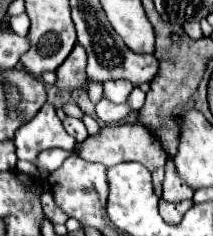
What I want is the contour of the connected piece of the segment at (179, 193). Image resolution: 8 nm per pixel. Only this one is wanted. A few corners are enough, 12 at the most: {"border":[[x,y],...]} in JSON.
{"border":[[171,159],[165,163],[165,201],[179,203],[193,197],[193,189],[179,179]]}

